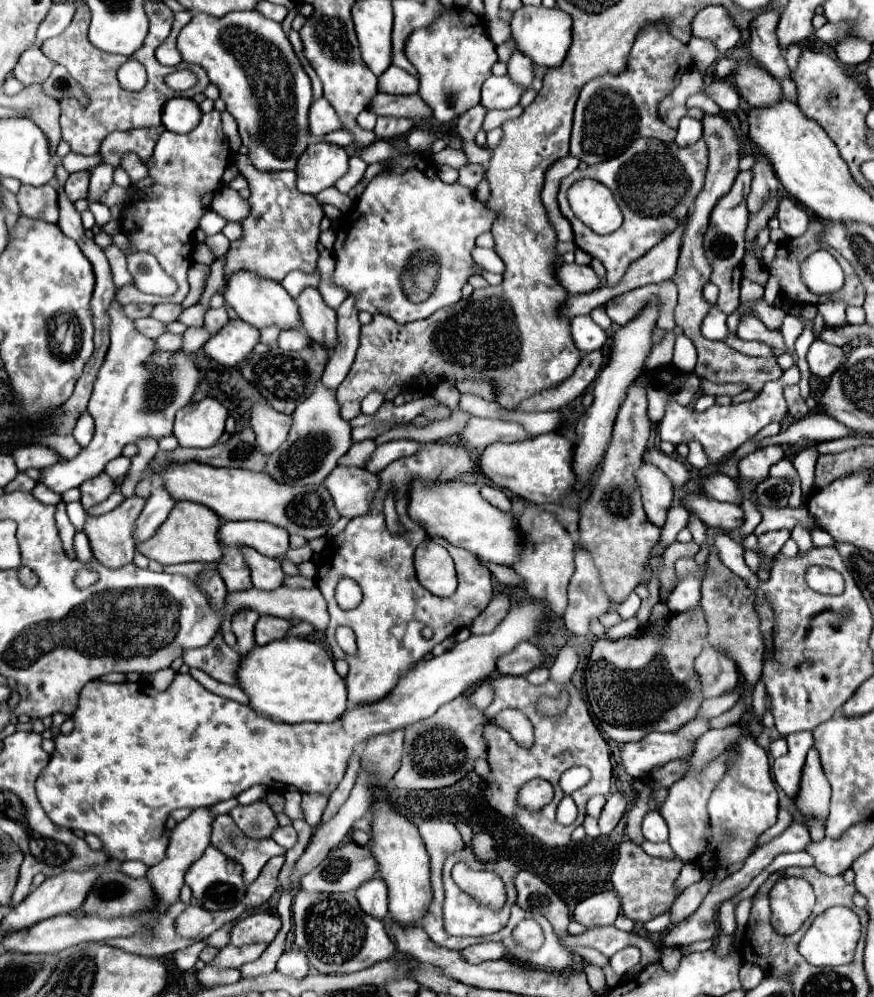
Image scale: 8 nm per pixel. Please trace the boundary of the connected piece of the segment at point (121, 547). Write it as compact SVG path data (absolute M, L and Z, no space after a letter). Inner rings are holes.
M135 495L131 499L125 499L119 507L115 507L113 511L109 511L105 515L87 517L83 533L89 539L89 545L91 545L91 551L93 551L95 559L99 559L107 567L123 567L123 565L131 563L133 553L135 553L135 543L133 543L135 519L143 511L143 505L145 505L145 499L141 499L141 497Z

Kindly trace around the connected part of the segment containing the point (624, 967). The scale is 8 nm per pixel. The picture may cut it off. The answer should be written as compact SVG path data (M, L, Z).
M629 946L623 949L620 953L616 953L610 959L610 965L614 972L619 976L624 976L627 971L640 964L641 952L635 946Z

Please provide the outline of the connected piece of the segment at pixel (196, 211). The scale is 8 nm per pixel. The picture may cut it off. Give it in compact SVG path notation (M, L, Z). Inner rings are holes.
M215 109L203 115L201 123L185 135L171 131L161 133L151 163L147 163L149 177L153 177L155 185L151 187L151 193L147 195L145 201L127 207L121 219L121 231L127 235L131 249L149 251L159 261L163 271L175 279L179 289L171 297L159 297L159 295L141 293L137 287L131 285L117 291L119 303L159 305L159 303L181 303L185 299L189 291L187 269L191 267L191 251L195 245L193 231L197 229L201 215L207 209L211 209L211 199L221 187L221 175L229 165L229 161L231 161L229 141L221 129L221 113Z

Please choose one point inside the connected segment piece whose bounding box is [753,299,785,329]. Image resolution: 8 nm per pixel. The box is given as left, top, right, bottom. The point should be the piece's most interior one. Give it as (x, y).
(772, 316)

